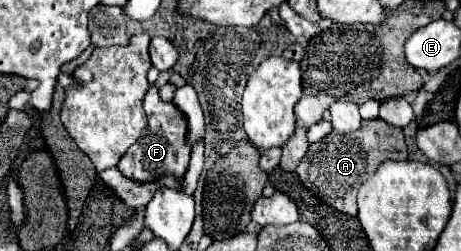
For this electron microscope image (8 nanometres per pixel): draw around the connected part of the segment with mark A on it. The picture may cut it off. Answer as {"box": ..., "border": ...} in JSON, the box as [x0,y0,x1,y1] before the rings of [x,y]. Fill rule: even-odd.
{"box":[297,120,407,214],"border":[[[363,120],[361,128],[353,134],[331,132],[323,140],[309,146],[301,164],[297,166],[297,176],[303,184],[325,204],[339,212],[357,214],[357,190],[365,180],[369,180],[379,164],[385,160],[407,160],[407,146],[403,140],[403,130],[387,124],[385,120]]]}

